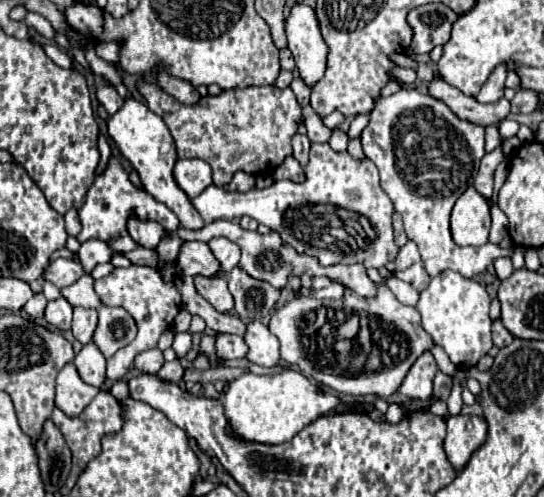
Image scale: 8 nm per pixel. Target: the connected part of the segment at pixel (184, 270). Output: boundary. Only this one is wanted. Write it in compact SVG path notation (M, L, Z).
M183 241L177 257L177 271L181 275L213 277L219 271L219 261L213 257L207 243Z

